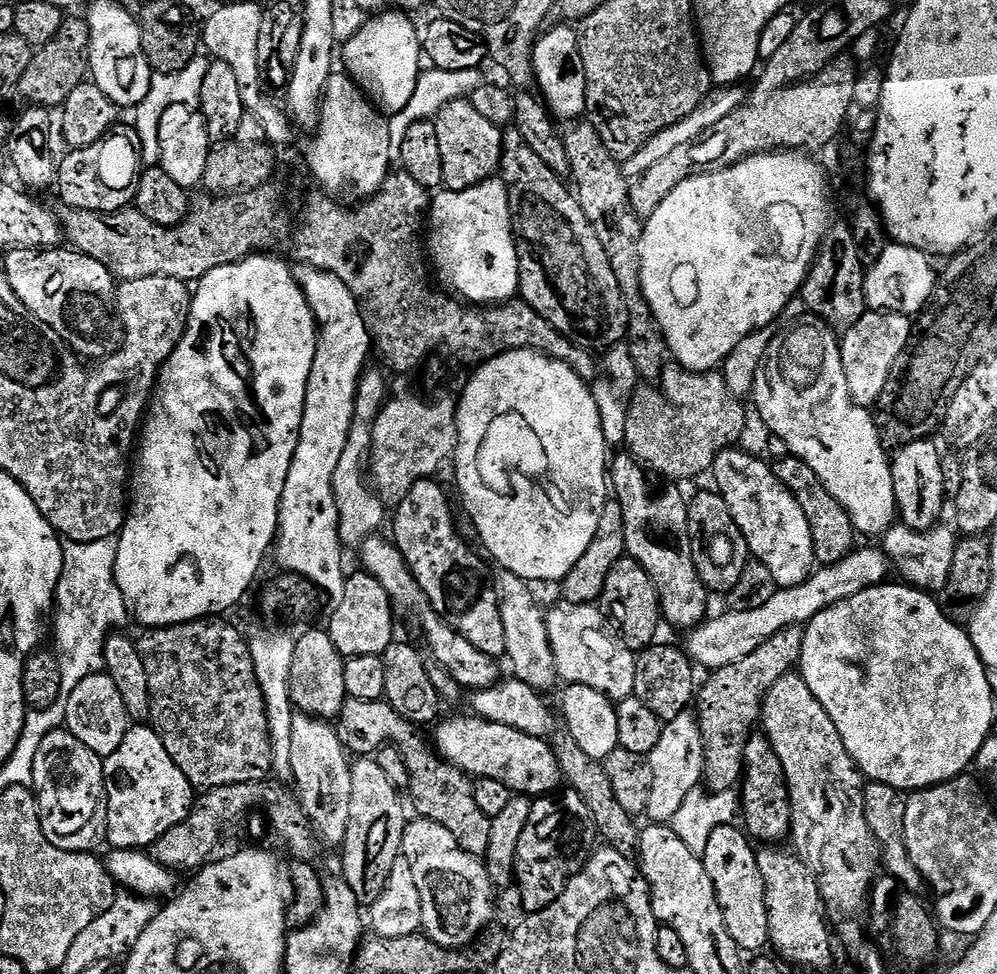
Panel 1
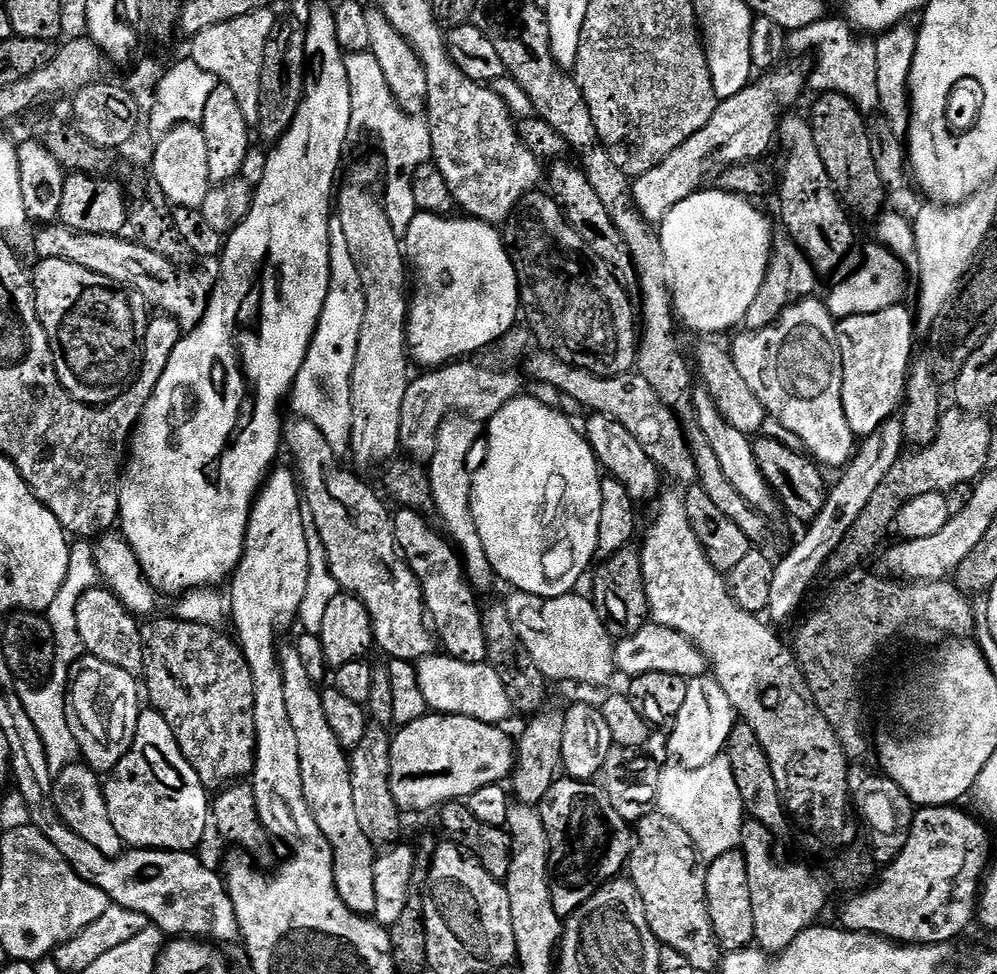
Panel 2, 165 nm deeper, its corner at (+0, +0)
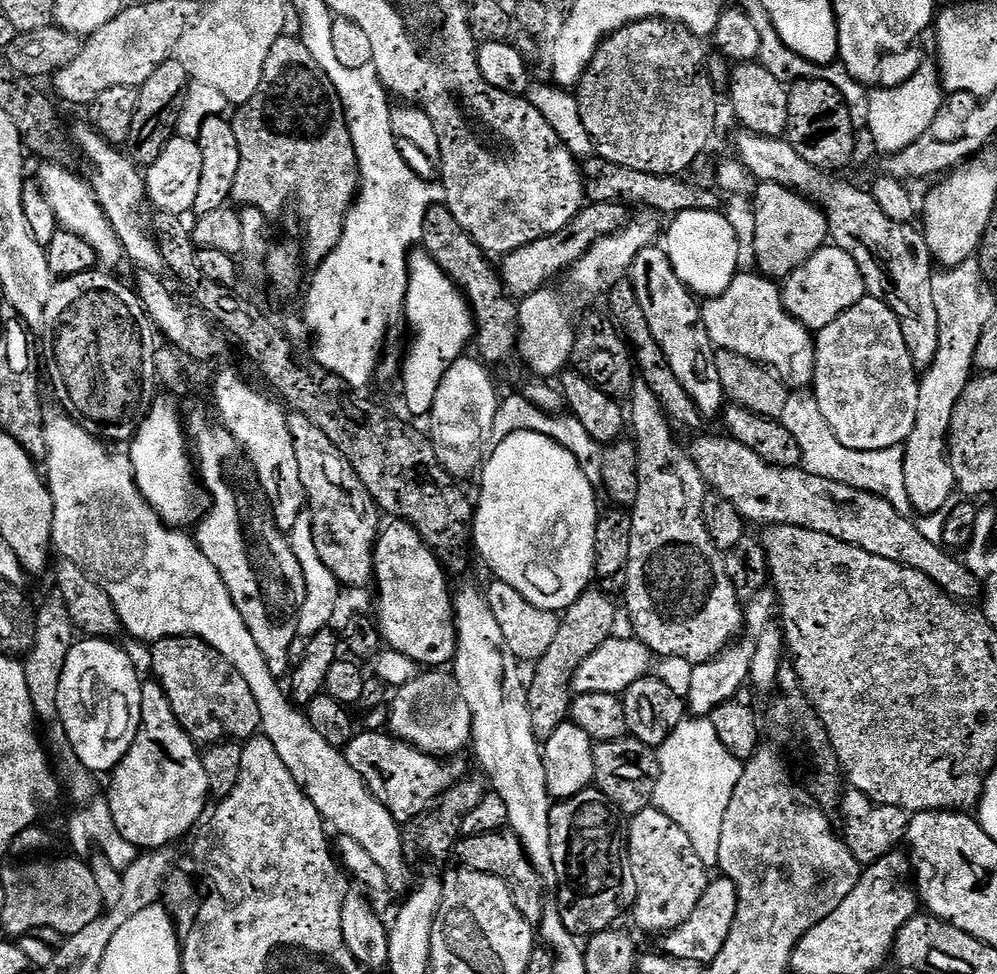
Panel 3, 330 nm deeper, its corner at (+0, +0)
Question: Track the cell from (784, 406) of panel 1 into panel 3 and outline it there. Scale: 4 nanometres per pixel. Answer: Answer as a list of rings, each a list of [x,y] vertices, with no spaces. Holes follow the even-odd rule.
[[[737,271],[737,274],[730,286],[721,294],[720,296],[713,296],[711,298],[705,299],[702,304],[702,311],[704,313],[704,325],[708,327],[708,333],[712,339],[713,345],[717,349],[725,348],[731,352],[742,354],[750,358],[751,360],[757,360],[759,364],[765,365],[773,370],[775,370],[793,389],[807,389],[809,385],[813,383],[816,374],[816,341],[814,339],[813,333],[804,324],[800,324],[799,321],[795,319],[784,308],[784,298],[782,295],[782,288],[777,281],[769,280],[767,276],[761,276],[756,272],[752,273],[742,273]]]

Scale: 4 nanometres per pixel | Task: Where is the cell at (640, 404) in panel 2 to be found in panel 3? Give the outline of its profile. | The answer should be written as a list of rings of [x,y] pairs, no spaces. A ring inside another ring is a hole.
[[[724,434],[700,436],[690,444],[690,451],[704,476],[704,483],[722,498],[734,502],[745,521],[752,523],[753,520],[759,526],[793,524],[799,528],[830,534],[870,554],[878,554],[878,558],[890,558],[890,562],[917,568],[957,602],[981,599],[981,577],[975,571],[972,573],[956,557],[959,555],[953,554],[944,544],[930,542],[916,520],[907,520],[903,511],[882,497],[843,485],[842,482],[816,477],[802,467],[774,466],[758,458],[758,454],[754,454],[749,446]]]

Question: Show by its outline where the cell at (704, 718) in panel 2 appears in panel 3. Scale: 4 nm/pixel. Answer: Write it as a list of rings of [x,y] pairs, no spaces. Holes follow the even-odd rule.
[[[768,590],[761,592],[745,607],[744,628],[751,635],[750,638],[741,637],[738,641],[728,645],[719,656],[706,663],[695,665],[690,692],[686,697],[686,704],[691,715],[698,718],[709,717],[722,702],[729,701],[730,698],[743,691],[742,686],[749,681],[754,654],[756,654],[756,639],[761,637],[768,627],[771,627],[774,606],[776,607],[775,595]]]

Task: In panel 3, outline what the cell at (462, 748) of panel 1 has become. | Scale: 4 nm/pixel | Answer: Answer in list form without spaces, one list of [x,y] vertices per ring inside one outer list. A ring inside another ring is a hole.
[[[360,730],[352,737],[348,747],[343,749],[346,762],[364,780],[372,796],[395,818],[396,823],[404,826],[415,821],[442,793],[455,784],[458,773],[451,768],[451,763],[423,752],[405,740],[398,740],[387,731]]]

